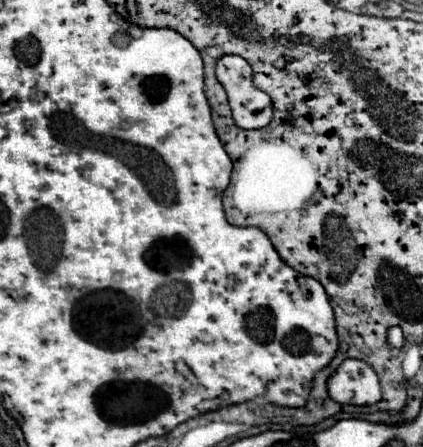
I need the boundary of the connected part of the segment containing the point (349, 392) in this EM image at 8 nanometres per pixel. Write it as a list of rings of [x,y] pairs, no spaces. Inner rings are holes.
[[[346,359],[338,367],[328,381],[328,393],[334,401],[346,405],[371,406],[382,399],[378,376],[368,363],[358,359]]]

